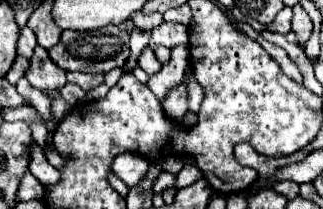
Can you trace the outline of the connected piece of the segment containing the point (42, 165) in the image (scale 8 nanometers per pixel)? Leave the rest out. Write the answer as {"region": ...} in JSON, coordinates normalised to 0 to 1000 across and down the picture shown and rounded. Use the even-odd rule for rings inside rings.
{"region":[[[102,684],[102,789],[90,789],[90,818],[133,876],[133,885],[170,885],[183,856],[183,818],[146,770],[133,713]]]}

